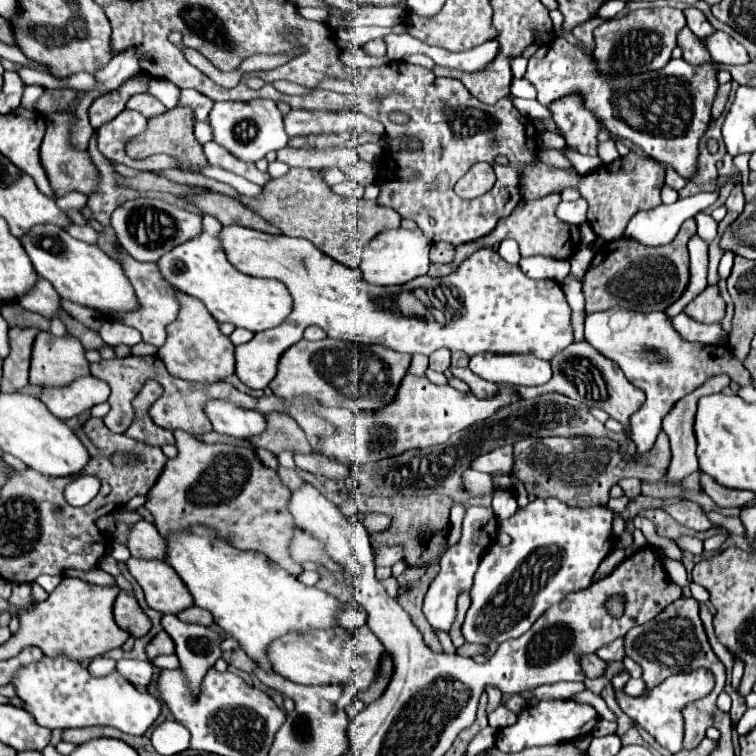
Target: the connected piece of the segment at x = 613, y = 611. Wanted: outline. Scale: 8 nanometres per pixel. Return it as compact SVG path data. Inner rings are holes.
M614 595L612 599L608 599L608 603L604 603L604 607L612 617L620 617L622 611L624 611L624 597L622 595Z

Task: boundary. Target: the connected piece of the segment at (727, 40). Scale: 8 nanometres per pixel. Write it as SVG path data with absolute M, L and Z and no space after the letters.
M716 31L714 35L706 37L704 43L706 43L706 47L712 55L712 61L716 61L716 63L726 63L726 65L746 65L746 63L750 63L750 57L748 57L746 49L734 37L730 37L728 33Z

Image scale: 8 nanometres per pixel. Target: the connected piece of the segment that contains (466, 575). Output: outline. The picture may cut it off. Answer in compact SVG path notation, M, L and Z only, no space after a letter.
M468 509L464 515L460 539L456 545L448 547L446 553L440 559L440 573L434 577L434 581L428 587L428 593L424 597L424 615L428 623L436 629L448 631L454 615L456 615L456 599L460 593L466 593L472 589L472 577L478 569L478 563L482 555L490 549L492 537L498 533L498 521L490 509Z

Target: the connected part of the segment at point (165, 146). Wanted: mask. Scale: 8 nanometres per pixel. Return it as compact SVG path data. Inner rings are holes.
M174 107L170 109L166 115L158 115L158 117L152 117L148 119L148 131L136 139L132 139L128 145L126 145L126 151L130 157L146 157L146 155L152 155L156 151L162 151L162 153L168 153L172 157L176 157L176 161L180 161L186 169L188 167L204 167L208 161L202 153L202 145L194 139L194 133L192 133L192 125L194 125L194 115L188 107Z

